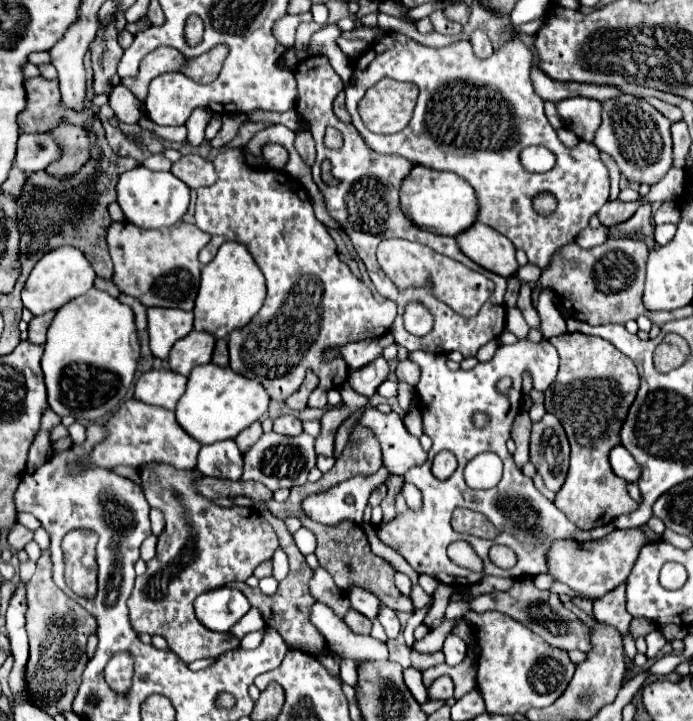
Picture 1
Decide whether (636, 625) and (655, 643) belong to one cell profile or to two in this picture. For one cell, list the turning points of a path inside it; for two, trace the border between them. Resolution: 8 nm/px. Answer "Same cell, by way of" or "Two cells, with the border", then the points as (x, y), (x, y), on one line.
Two cells, with the border (645, 638), (646, 634), (650, 634), (652, 630), (658, 628)

